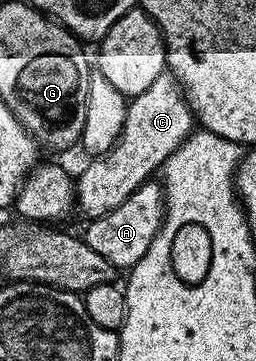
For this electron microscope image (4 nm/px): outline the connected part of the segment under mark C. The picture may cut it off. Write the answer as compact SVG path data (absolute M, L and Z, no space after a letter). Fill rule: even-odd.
M169 73L155 77L147 93L139 93L129 99L127 121L116 145L106 155L90 158L81 176L76 176L76 210L81 210L86 215L85 219L90 221L119 209L133 193L160 172L167 157L179 149L181 142L194 129L193 111L185 100L181 84Z

